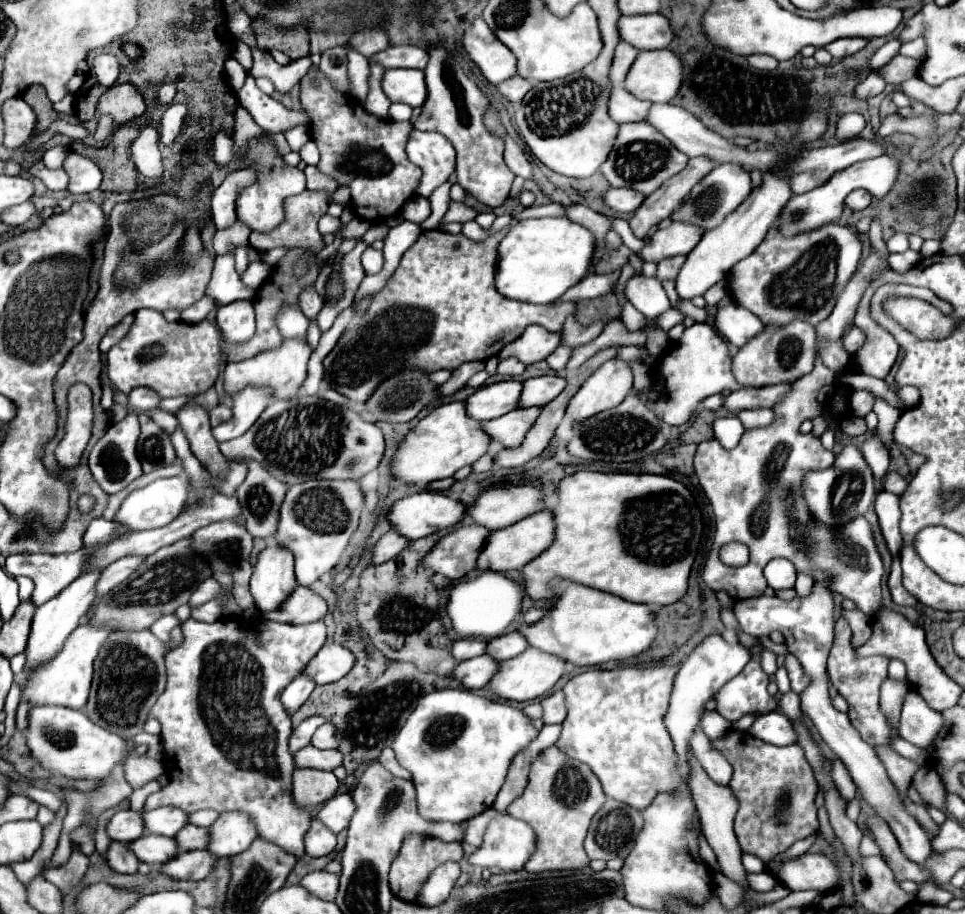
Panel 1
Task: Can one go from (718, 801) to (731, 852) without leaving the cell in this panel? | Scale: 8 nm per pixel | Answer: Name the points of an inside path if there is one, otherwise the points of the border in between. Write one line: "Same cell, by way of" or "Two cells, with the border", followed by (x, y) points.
Same cell, by way of (720, 827)

